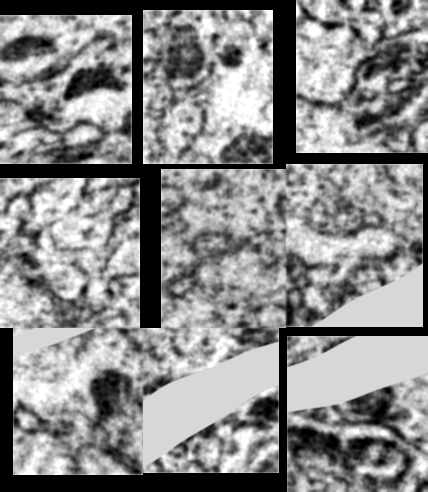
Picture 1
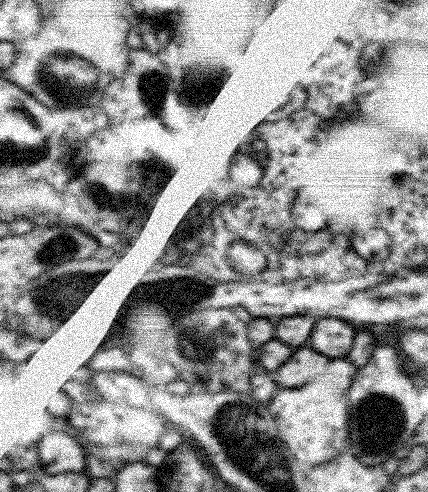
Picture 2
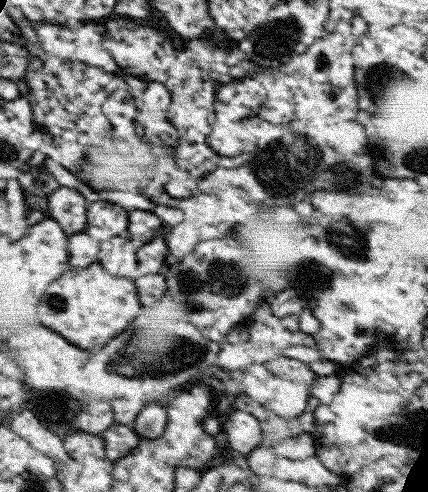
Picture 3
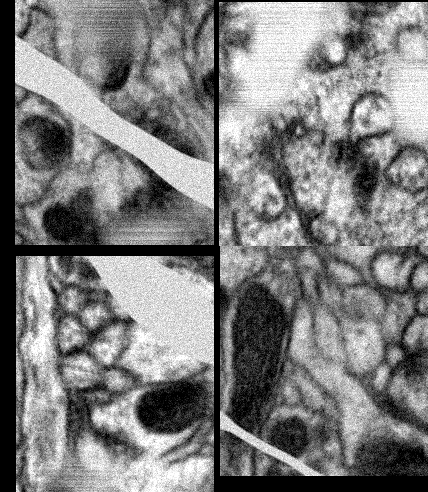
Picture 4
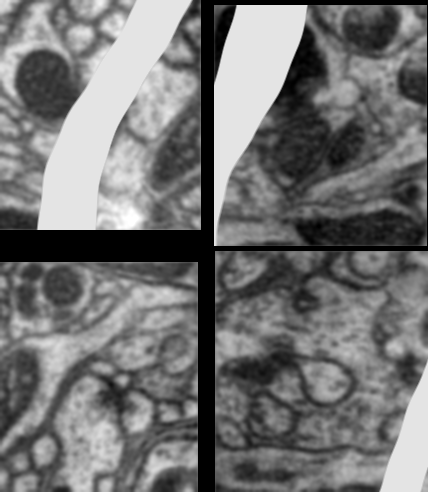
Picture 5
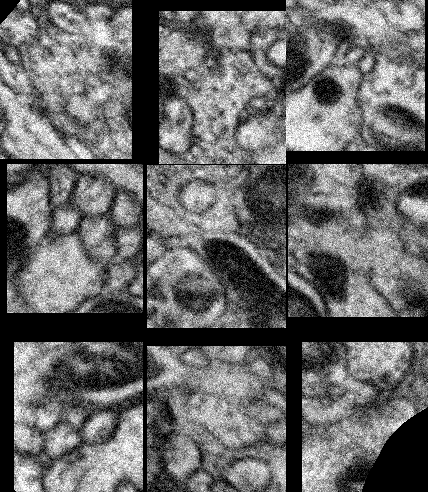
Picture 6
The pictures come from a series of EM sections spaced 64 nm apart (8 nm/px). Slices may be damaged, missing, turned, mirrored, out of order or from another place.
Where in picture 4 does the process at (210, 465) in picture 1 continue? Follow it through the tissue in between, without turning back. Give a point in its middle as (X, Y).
(72, 298)

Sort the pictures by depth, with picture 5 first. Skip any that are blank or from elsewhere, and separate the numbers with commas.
5, 4, 2, 6, 1, 3

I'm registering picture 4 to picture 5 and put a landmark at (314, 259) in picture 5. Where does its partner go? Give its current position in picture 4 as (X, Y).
(254, 122)

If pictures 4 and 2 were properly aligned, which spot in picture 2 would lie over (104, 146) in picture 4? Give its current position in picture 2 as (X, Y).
(81, 149)

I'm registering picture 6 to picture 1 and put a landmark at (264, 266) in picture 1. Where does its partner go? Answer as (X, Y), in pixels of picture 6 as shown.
(205, 63)

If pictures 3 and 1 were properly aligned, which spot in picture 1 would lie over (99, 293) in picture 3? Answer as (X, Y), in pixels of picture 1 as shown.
(322, 46)

